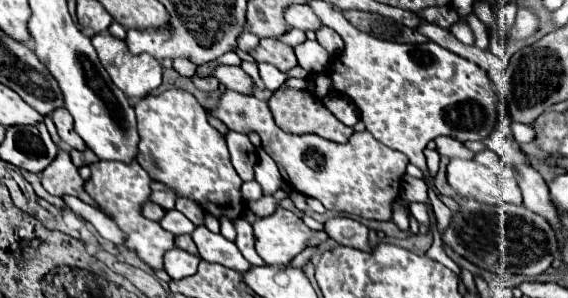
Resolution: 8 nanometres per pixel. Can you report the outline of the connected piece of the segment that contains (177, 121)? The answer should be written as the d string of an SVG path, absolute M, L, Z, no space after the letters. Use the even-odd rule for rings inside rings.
M169 89L161 95L147 95L135 105L137 113L137 123L139 123L139 151L137 151L137 161L139 165L149 173L151 179L161 181L177 191L181 197L189 197L197 201L207 213L215 217L229 217L235 219L243 213L241 205L241 177L237 171L233 171L231 159L229 159L229 149L225 143L225 137L215 131L215 127L209 125L207 115L203 113L203 107L197 103L197 99L183 89Z

